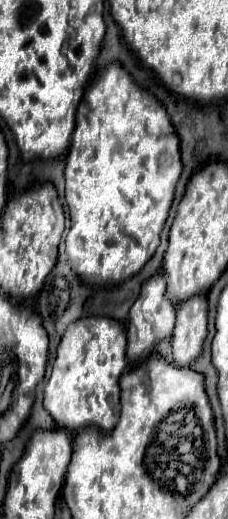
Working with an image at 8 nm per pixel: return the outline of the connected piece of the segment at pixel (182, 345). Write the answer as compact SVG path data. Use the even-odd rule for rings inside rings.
M193 295L177 305L177 321L173 329L173 359L179 367L187 367L201 353L207 337L207 297Z

